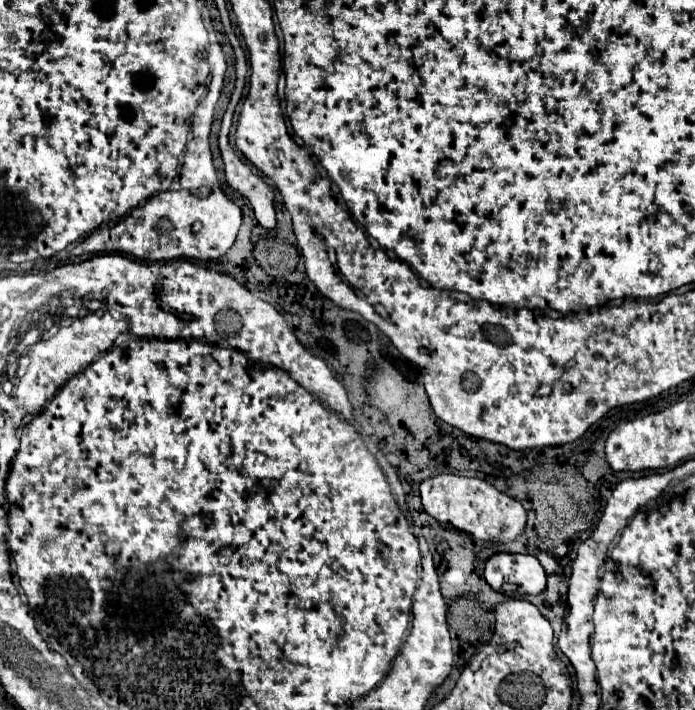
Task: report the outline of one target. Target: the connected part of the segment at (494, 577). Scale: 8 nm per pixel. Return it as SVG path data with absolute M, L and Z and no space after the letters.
M492 554L486 560L484 578L498 592L502 592L502 584L514 584L516 594L540 594L546 588L544 568L530 554Z

